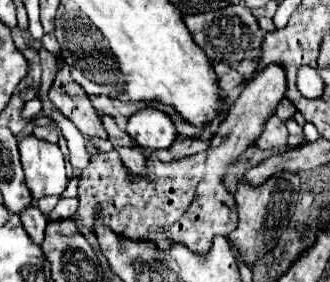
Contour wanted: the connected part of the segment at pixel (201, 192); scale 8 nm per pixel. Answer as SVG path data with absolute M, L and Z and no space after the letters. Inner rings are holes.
M267 64L243 88L227 118L217 130L217 138L205 152L187 156L177 162L159 162L149 158L143 174L129 172L115 150L91 156L83 178L79 180L79 212L77 220L95 230L95 208L101 220L121 238L149 240L159 250L165 250L165 240L185 244L191 252L205 254L211 248L213 236L227 236L237 228L237 210L233 196L223 186L223 174L241 152L255 144L261 136L265 120L275 114L277 104L285 98L285 72L279 64Z

